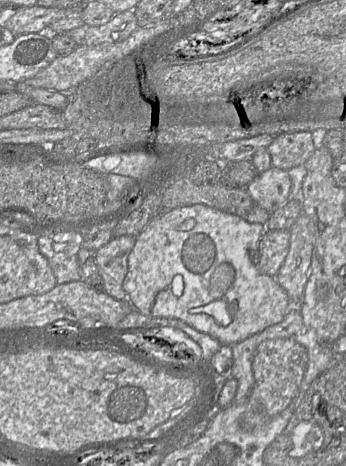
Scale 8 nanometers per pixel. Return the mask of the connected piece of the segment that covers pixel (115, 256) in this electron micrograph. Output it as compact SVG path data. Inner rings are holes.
M134 236L114 237L94 253L104 292L120 301L127 301L123 281L128 271L128 257L135 241Z

